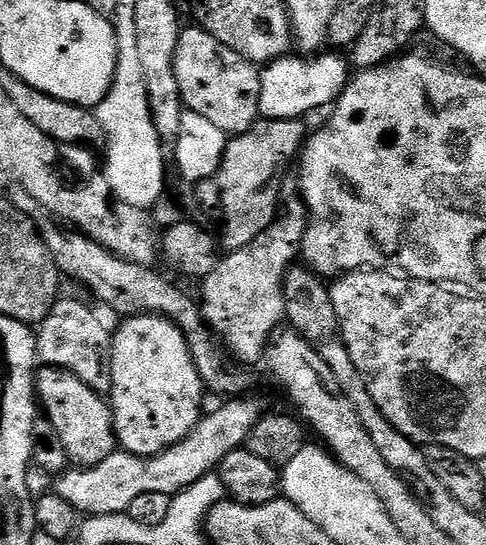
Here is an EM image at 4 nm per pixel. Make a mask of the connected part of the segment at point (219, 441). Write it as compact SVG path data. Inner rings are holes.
M238 396L226 400L219 410L203 413L202 417L174 446L164 452L153 454L150 458L142 458L138 454L115 452L108 460L100 460L95 466L70 468L57 475L53 493L59 494L68 504L72 504L83 515L100 515L122 513L130 509L136 496L144 496L144 492L164 492L175 496L196 484L206 474L211 474L221 467L222 462L234 450L243 445L246 437L255 433L256 427L263 417L262 406L251 396Z

